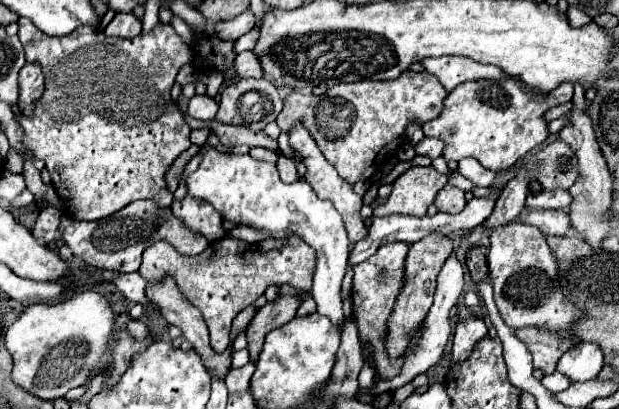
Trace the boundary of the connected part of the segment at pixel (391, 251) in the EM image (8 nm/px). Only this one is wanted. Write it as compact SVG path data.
M391 242L379 246L379 250L365 262L353 267L353 288L351 288L351 302L353 302L353 318L359 330L359 340L363 344L363 358L365 362L369 360L369 354L375 364L375 372L379 380L391 380L393 376L399 374L403 362L407 360L409 350L415 350L419 346L419 334L423 332L423 322L419 324L415 338L411 338L411 346L407 348L405 354L399 358L387 358L387 350L383 346L383 332L387 332L387 318L391 316L395 298L399 296L399 290L403 288L403 266L407 258L409 246L405 242Z

